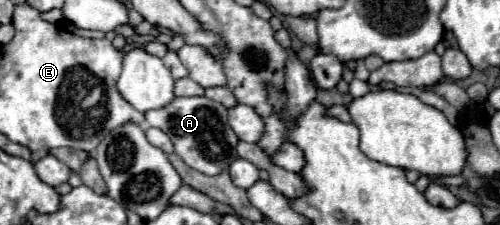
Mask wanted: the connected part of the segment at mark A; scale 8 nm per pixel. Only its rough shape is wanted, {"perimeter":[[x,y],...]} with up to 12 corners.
{"perimeter":[[176,97],[146,111],[188,167],[226,171],[238,157],[228,109]]}

